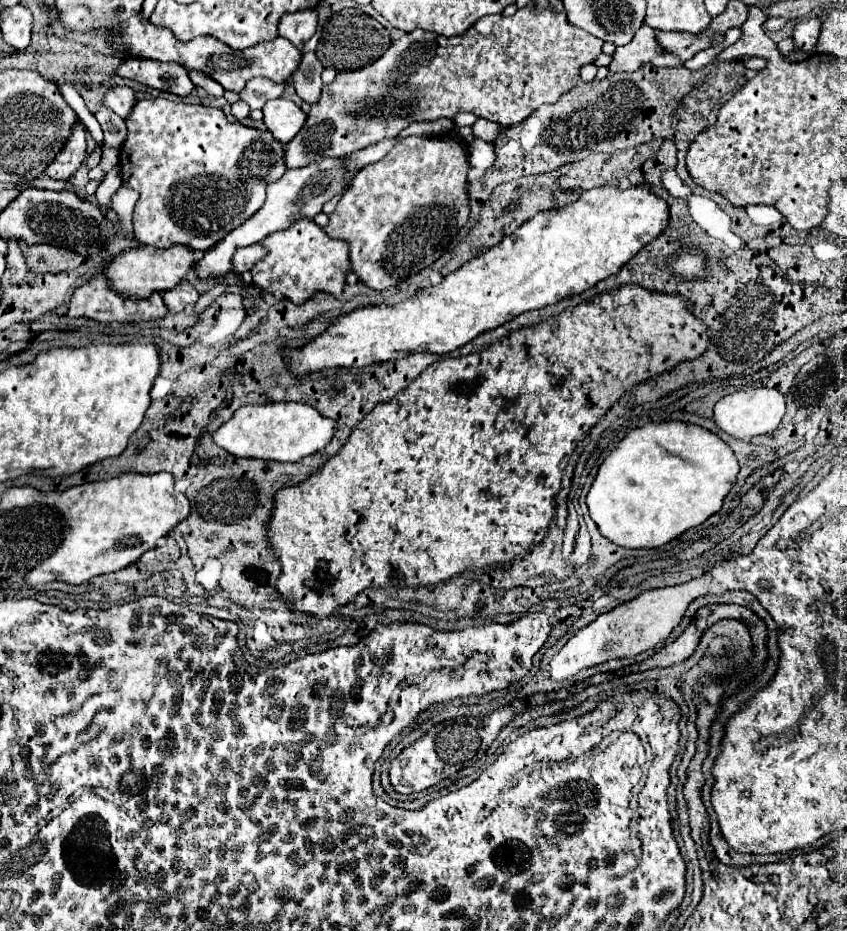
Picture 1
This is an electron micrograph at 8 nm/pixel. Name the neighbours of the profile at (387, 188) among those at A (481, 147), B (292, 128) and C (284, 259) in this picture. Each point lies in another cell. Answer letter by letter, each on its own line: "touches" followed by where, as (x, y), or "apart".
A: touches (467, 156)
B: apart
C: touches (342, 240)

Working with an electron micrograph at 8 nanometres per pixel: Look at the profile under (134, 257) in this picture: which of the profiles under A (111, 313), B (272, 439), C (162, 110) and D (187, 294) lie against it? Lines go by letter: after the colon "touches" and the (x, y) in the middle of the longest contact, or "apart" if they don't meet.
A: touches (123, 294)
B: apart
C: touches (171, 246)
D: touches (174, 287)

